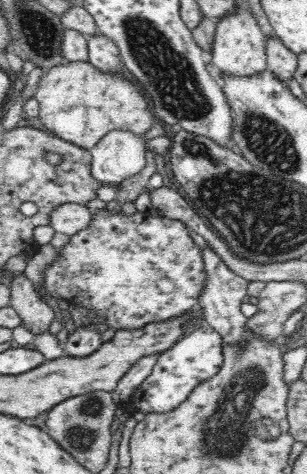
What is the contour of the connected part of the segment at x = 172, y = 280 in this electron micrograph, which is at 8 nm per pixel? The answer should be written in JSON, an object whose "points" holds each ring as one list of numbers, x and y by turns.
{"points":[[97,210,89,227,70,236,69,244,61,248,61,257,45,271,45,291,53,297,63,297,73,305,81,305,88,311,95,309,107,317,108,327,117,329,141,329,155,321,167,321,198,305,204,289,205,262,201,249,189,236,188,227,179,220,166,218,153,211,134,215,107,213]]}

